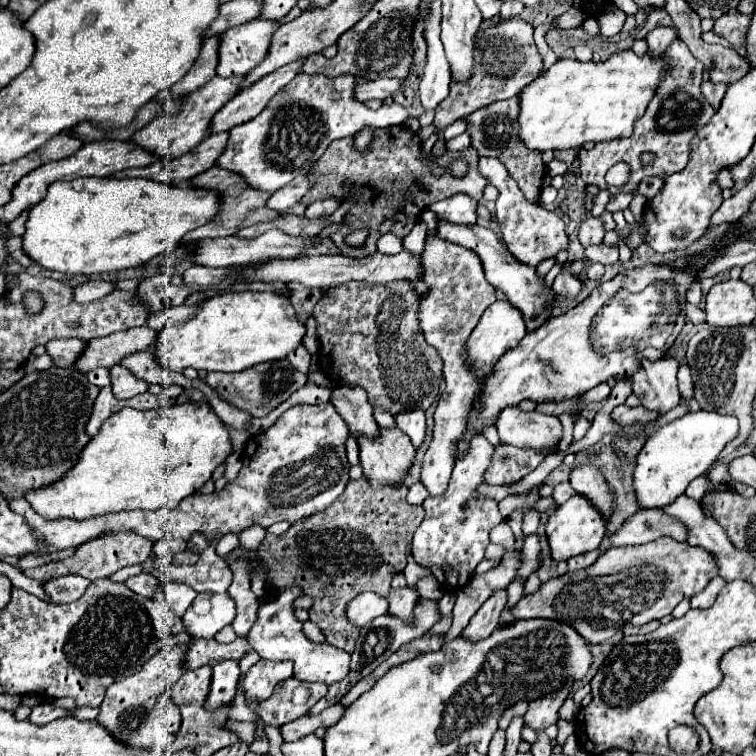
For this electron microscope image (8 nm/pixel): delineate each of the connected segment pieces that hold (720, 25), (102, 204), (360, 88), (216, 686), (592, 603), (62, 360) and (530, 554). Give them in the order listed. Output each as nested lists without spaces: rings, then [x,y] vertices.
[[[729,11],[715,21],[715,33],[725,37],[733,45],[745,45],[749,23],[751,23],[751,15]]]
[[[103,177],[57,181],[49,185],[45,199],[33,205],[29,211],[25,233],[21,237],[23,251],[43,269],[67,275],[97,275],[109,271],[123,271],[145,265],[157,255],[173,253],[185,233],[213,219],[213,215],[219,211],[217,207],[219,197],[215,191],[195,189],[191,185],[169,187],[165,183],[149,179],[103,179]]]
[[[375,79],[375,81],[365,81],[363,85],[357,85],[353,89],[353,99],[365,103],[367,99],[385,99],[391,97],[399,91],[401,83],[399,79]]]
[[[221,661],[213,665],[213,677],[211,677],[209,695],[205,699],[205,709],[217,711],[221,707],[227,707],[237,693],[237,681],[239,681],[237,661]]]
[[[661,537],[647,545],[603,551],[591,567],[575,573],[565,573],[563,577],[543,583],[537,593],[523,595],[523,599],[513,607],[513,615],[517,619],[543,617],[569,623],[589,645],[595,645],[611,639],[625,625],[645,625],[653,619],[671,615],[671,611],[681,599],[693,597],[697,591],[703,591],[705,585],[715,575],[717,575],[717,563],[709,551],[703,551],[701,547],[691,547],[689,543],[679,543],[671,537]]]
[[[55,339],[55,341],[49,341],[45,345],[45,349],[57,367],[73,367],[77,357],[85,349],[85,341],[81,341],[81,339]]]
[[[529,535],[529,537],[525,537],[525,545],[521,551],[521,565],[517,569],[515,579],[525,583],[529,579],[529,575],[535,573],[537,569],[539,569],[539,539],[537,539],[537,535]]]

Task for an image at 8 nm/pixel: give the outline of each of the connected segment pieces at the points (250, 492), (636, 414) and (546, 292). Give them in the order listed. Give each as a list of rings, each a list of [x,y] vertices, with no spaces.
[[[331,403],[295,405],[285,411],[271,429],[249,439],[243,449],[243,465],[235,481],[209,495],[189,495],[189,499],[183,499],[175,509],[161,507],[157,511],[121,511],[87,521],[49,521],[37,515],[23,497],[9,499],[9,505],[15,513],[27,519],[27,523],[51,549],[79,547],[99,535],[113,535],[121,531],[133,531],[153,543],[165,537],[181,537],[189,541],[193,533],[201,533],[209,543],[213,543],[213,539],[221,539],[227,533],[239,535],[251,525],[267,529],[277,521],[295,523],[329,507],[343,493],[349,481],[349,463],[345,455],[347,437],[349,429]]]
[[[619,405],[619,407],[615,407],[613,409],[613,413],[611,413],[611,417],[613,417],[613,421],[617,421],[619,425],[621,425],[621,429],[623,427],[627,427],[627,425],[633,425],[633,423],[645,423],[645,421],[657,421],[661,415],[657,415],[657,413],[649,413],[645,407],[627,407],[627,405]]]
[[[439,221],[439,229],[437,235],[445,241],[451,241],[455,245],[473,249],[473,253],[481,259],[483,263],[483,271],[485,271],[485,279],[499,291],[503,291],[507,295],[507,301],[517,307],[525,317],[533,317],[533,315],[541,315],[545,309],[545,303],[549,301],[549,297],[555,297],[553,289],[545,287],[545,283],[537,277],[535,269],[519,263],[517,259],[513,259],[513,255],[509,255],[509,251],[505,249],[505,245],[501,243],[499,235],[491,229],[479,227],[479,225],[453,225],[453,223],[445,223]]]

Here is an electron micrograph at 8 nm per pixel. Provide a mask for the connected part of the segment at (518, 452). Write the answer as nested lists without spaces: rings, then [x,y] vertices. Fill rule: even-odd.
[[[501,445],[495,449],[493,463],[487,471],[487,479],[495,481],[495,485],[509,485],[521,481],[527,473],[531,473],[549,453],[537,453],[537,451],[525,451],[525,449],[514,447],[513,445]],[[511,455],[511,459],[503,459]]]

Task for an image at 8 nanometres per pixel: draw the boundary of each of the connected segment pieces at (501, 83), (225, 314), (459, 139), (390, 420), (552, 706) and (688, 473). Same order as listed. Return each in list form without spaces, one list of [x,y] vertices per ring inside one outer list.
[[[507,19],[489,25],[477,33],[477,47],[473,49],[473,79],[469,83],[451,83],[451,93],[435,109],[435,127],[443,131],[453,121],[469,115],[485,105],[491,105],[499,99],[509,99],[519,95],[521,89],[541,75],[543,63],[541,55],[533,41],[533,25],[521,19]]]
[[[225,291],[215,293],[199,305],[199,311],[181,325],[167,323],[157,331],[155,361],[171,371],[193,367],[197,371],[235,373],[257,363],[285,359],[297,349],[305,335],[305,325],[295,317],[287,297],[271,291]]]
[[[461,133],[461,135],[453,137],[453,139],[449,139],[447,141],[447,147],[451,151],[463,151],[463,149],[467,149],[469,147],[469,135],[467,133]]]
[[[374,408],[374,418],[380,427],[389,428],[396,425],[393,415],[383,408]]]
[[[565,683],[561,691],[553,691],[545,699],[535,699],[533,703],[529,703],[529,709],[525,713],[525,723],[531,729],[547,729],[549,725],[555,725],[559,719],[559,707],[563,705],[569,691],[571,685]]]
[[[699,411],[699,413],[687,413],[685,417],[667,423],[663,427],[659,427],[643,445],[643,449],[637,455],[637,465],[633,471],[633,493],[635,493],[635,501],[639,509],[663,509],[669,503],[673,503],[679,495],[685,493],[687,485],[699,477],[705,475],[709,471],[709,467],[713,465],[713,461],[717,459],[717,455],[723,451],[723,447],[737,437],[739,431],[739,421],[733,415],[719,415],[715,411]]]

